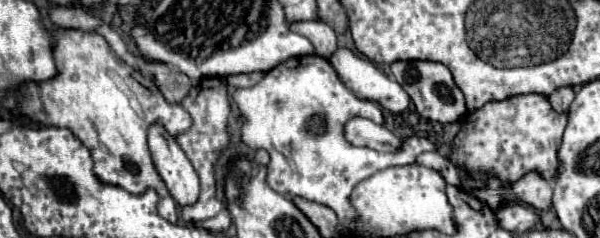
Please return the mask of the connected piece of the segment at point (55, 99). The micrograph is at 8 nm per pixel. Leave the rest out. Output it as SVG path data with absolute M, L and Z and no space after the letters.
M58 30L54 38L58 76L42 84L26 84L26 100L20 102L20 112L44 126L70 128L72 134L90 150L94 172L102 182L120 186L132 194L144 194L154 188L160 198L158 214L176 222L176 202L152 164L146 136L152 124L160 124L170 136L178 138L190 130L190 114L182 106L168 104L156 84L144 84L140 74L116 56L102 36L80 30Z

